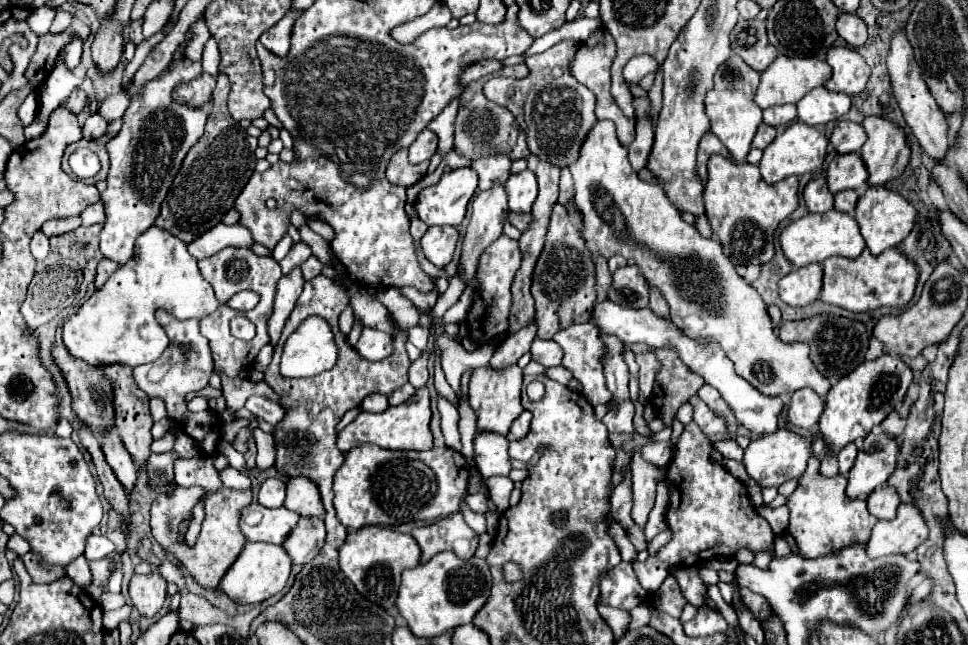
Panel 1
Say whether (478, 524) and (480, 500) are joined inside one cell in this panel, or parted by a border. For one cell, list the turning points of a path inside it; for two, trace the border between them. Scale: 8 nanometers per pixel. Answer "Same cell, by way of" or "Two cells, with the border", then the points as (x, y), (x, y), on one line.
Two cells, with the border (469, 495), (466, 498), (467, 507), (471, 508), (471, 510), (474, 510), (474, 512), (478, 512), (479, 514), (483, 514), (483, 516), (488, 517)

